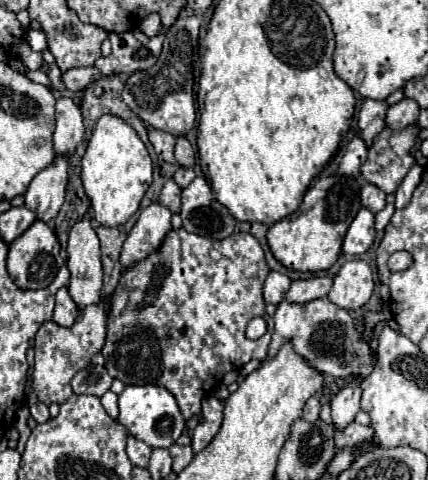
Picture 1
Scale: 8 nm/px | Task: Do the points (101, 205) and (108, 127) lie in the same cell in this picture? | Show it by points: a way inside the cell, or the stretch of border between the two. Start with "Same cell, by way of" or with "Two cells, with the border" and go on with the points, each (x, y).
Same cell, by way of (100, 192), (112, 175), (115, 138)

